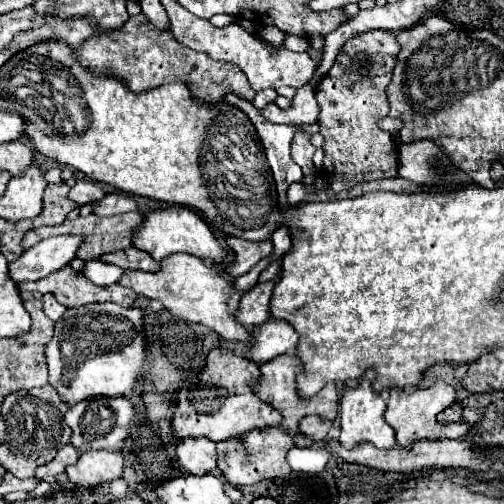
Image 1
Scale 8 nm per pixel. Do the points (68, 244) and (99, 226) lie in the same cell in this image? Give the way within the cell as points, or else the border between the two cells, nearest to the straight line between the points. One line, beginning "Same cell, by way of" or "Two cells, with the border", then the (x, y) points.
Two cells, with the border (23, 252), (36, 245), (36, 243), (40, 243), (40, 241), (50, 237), (82, 235), (83, 242), (79, 247), (77, 257)

